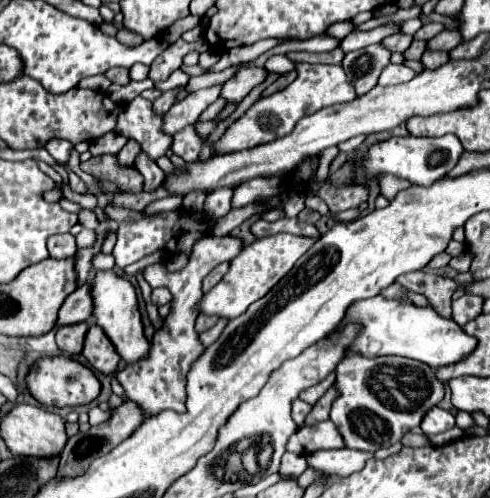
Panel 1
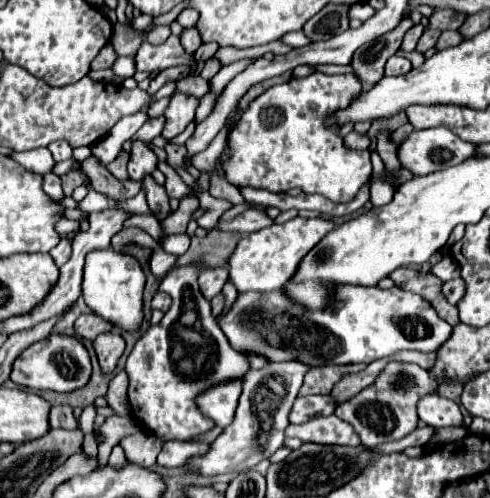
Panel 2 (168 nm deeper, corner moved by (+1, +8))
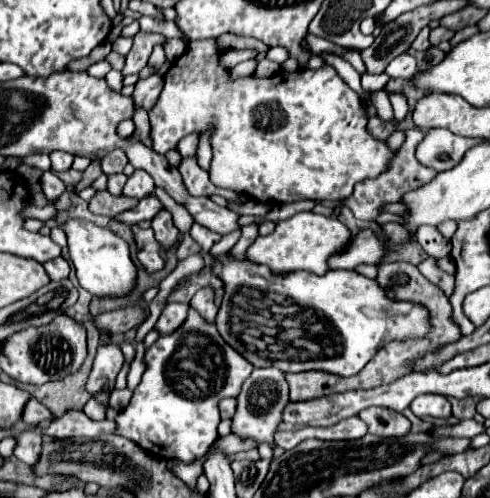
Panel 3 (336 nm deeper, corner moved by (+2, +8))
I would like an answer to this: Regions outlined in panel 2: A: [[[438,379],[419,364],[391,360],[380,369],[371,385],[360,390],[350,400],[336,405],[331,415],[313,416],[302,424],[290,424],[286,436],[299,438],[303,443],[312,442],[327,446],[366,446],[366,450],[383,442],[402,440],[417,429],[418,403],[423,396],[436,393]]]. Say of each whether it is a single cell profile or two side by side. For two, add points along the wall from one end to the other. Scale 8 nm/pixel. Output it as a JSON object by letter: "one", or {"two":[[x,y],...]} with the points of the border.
{"A":{"two":[[334,412],[350,425],[358,436],[360,444]]}}

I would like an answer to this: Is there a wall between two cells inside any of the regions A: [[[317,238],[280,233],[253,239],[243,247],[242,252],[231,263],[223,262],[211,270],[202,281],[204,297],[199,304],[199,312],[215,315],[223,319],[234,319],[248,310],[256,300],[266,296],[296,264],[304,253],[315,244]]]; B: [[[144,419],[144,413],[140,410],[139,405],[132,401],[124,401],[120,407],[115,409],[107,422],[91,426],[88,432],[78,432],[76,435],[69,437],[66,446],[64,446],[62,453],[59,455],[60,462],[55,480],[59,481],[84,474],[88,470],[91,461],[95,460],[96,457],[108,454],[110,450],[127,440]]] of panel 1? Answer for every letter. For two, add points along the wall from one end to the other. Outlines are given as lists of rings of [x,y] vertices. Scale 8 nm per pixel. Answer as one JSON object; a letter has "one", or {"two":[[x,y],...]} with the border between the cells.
{"A":{"two":[[230,263],[221,279],[205,293]]},"B":"one"}

